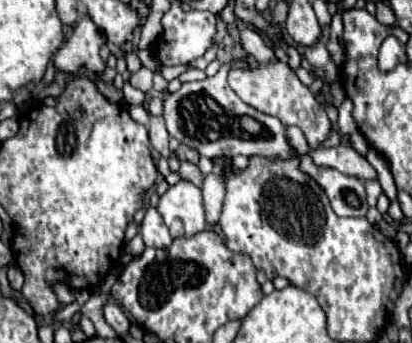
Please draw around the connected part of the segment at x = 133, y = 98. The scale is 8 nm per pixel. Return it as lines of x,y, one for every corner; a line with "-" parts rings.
124,83
122,93
124,93
124,99
126,99
126,103
128,103
128,105
142,105
142,103
144,103
144,99
146,99
146,95
144,95
142,91
134,89
130,83

